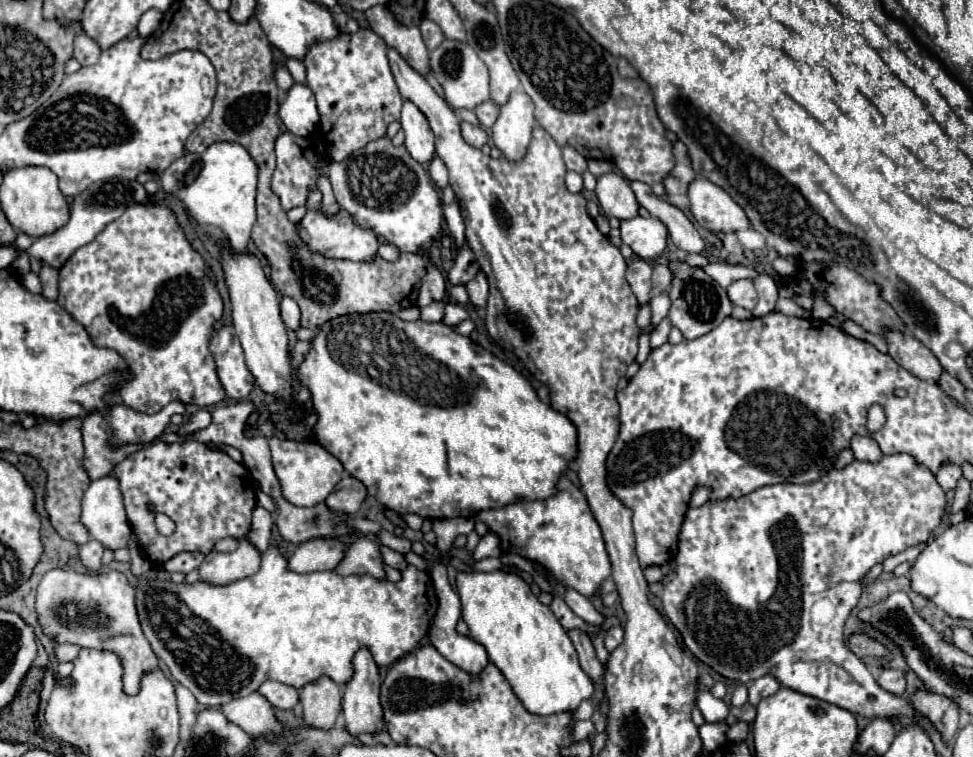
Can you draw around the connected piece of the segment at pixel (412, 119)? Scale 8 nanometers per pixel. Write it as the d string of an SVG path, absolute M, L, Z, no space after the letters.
M409 100L403 102L401 126L405 130L405 148L409 150L409 154L419 162L431 162L435 156L433 132L423 112L419 112L419 108L415 108L415 104L411 104Z

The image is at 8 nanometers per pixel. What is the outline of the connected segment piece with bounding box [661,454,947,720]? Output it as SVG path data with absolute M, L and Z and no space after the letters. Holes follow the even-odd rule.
M909 454L883 456L881 462L875 462L875 464L853 460L843 470L833 468L811 484L789 484L789 482L771 484L771 486L757 488L751 494L741 496L741 498L723 498L723 500L715 500L715 502L709 500L707 504L703 504L699 508L689 508L687 514L685 514L685 520L683 520L683 526L681 526L681 532L679 532L679 552L675 556L677 578L667 582L665 588L663 588L663 596L661 596L663 610L665 610L667 618L673 622L673 626L681 632L685 646L701 662L705 662L715 672L719 672L723 678L731 678L731 680L747 684L747 682L757 680L763 674L771 674L783 686L787 686L791 690L797 690L801 694L825 700L825 702L835 704L835 706L841 706L841 708L845 708L853 714L861 714L861 716L867 716L867 718L887 716L887 718L895 718L895 720L901 720L903 716L913 716L913 710L909 708L909 704L903 698L893 696L891 692L883 690L877 684L877 680L871 676L871 672L867 670L867 666L863 664L862 660L849 650L845 638L843 638L843 624L845 624L847 616L851 614L851 610L855 608L855 604L861 596L861 580L869 572L869 568L875 566L875 564L881 564L887 556L893 556L893 554L907 550L909 546L917 546L921 542L927 542L933 536L935 528L941 524L945 508L947 508L945 490L937 484L933 472L925 464L917 464ZM789 592L797 592L799 596L805 594L803 602L789 602Z

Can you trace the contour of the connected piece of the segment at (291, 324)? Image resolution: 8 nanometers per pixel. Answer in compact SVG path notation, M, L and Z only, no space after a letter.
M281 298L281 318L285 322L285 326L293 332L297 332L299 328L299 306L295 300L291 298Z

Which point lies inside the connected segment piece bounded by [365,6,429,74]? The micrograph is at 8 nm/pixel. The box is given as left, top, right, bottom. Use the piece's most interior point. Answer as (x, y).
(407, 40)

